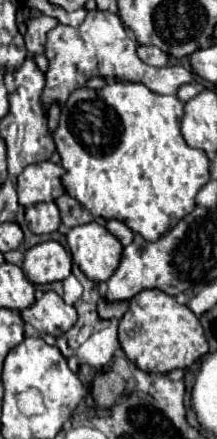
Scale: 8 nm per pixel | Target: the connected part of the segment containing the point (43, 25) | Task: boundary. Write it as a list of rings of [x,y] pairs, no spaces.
[[[38,16],[38,18],[34,18],[34,20],[28,22],[28,32],[26,32],[26,36],[24,36],[28,54],[32,54],[32,56],[44,54],[46,32],[52,30],[56,24],[58,24],[56,18],[50,18],[50,16]]]

